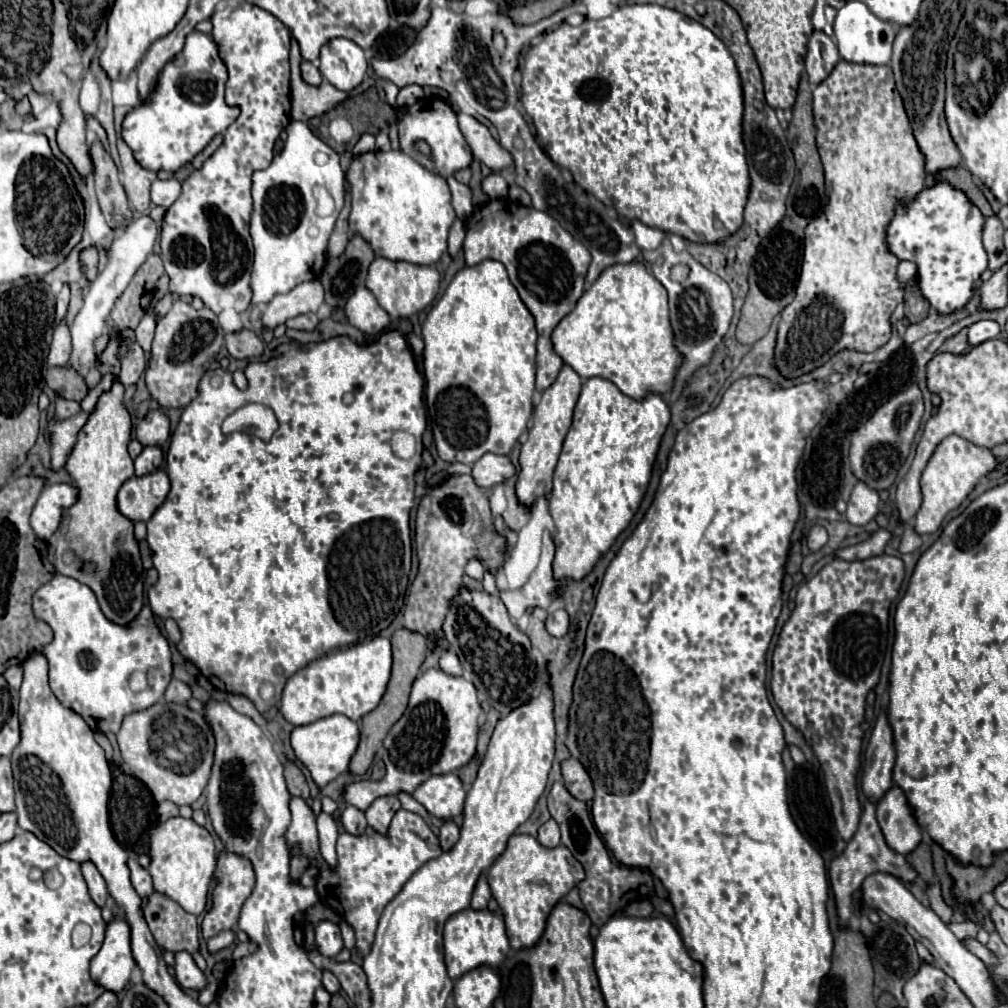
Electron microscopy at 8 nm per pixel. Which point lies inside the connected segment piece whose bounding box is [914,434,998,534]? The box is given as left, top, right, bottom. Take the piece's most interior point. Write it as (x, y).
(956, 465)

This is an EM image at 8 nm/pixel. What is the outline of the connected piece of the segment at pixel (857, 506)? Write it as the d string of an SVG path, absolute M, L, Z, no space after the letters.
M858 482L848 500L846 520L854 526L866 526L878 514L878 506L880 506L878 492L870 490L868 486L862 486L862 482Z

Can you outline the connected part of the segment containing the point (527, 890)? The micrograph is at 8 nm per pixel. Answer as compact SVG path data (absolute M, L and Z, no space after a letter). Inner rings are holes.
M514 834L486 876L492 896L504 914L506 934L514 950L534 946L546 928L552 908L586 878L582 864L570 854L570 850L566 850L566 846L544 848L528 834Z

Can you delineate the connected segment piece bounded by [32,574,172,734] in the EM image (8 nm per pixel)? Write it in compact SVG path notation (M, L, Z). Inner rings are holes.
M56 574L48 584L44 584L34 594L32 606L34 606L36 616L42 618L44 622L48 622L50 628L54 630L54 640L42 648L42 652L48 658L48 666L50 666L50 672L48 672L50 688L64 706L78 710L78 714L82 714L82 718L94 732L116 734L120 730L120 722L126 714L146 710L164 696L164 690L172 678L172 670L170 670L172 656L170 656L168 640L162 636L158 624L154 622L154 614L152 614L150 606L144 606L142 612L132 620L132 624L120 626L116 622L110 622L102 614L96 598L94 598L94 592L86 584L80 584L74 578L68 578L62 574ZM134 672L144 672L144 676L148 680L148 686L140 692L134 692L130 688L130 676Z

